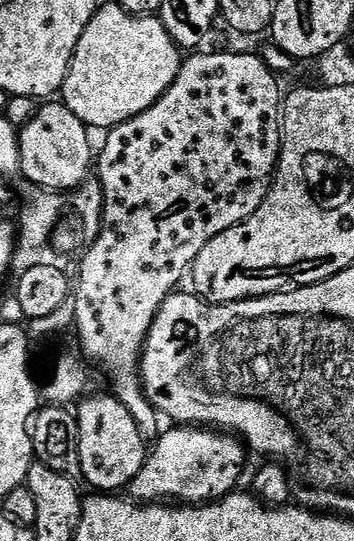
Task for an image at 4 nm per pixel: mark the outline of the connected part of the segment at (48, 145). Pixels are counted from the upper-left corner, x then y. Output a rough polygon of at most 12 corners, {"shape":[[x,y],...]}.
{"shape":[[46,101],[17,136],[24,181],[75,189],[95,166],[90,127]]}

